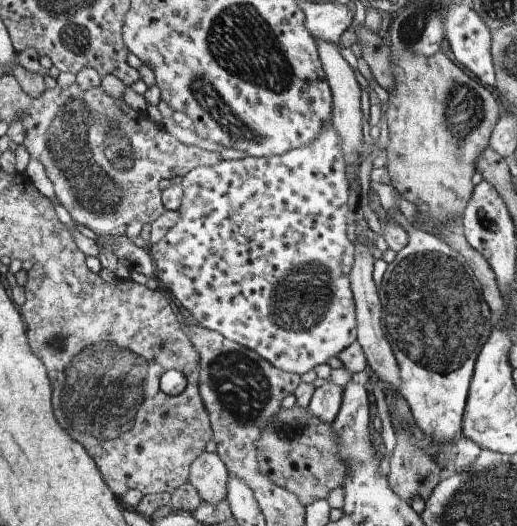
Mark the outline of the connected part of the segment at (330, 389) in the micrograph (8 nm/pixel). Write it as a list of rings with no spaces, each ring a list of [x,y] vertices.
[[[332,381],[317,387],[311,397],[309,411],[313,412],[323,422],[334,423],[341,411],[344,393],[345,389],[342,386],[337,386]]]

